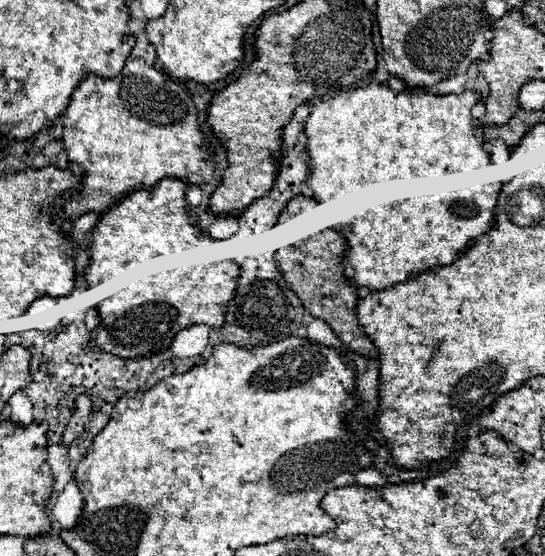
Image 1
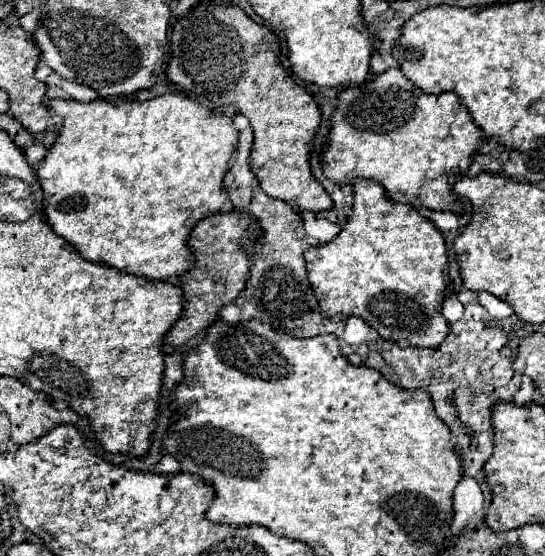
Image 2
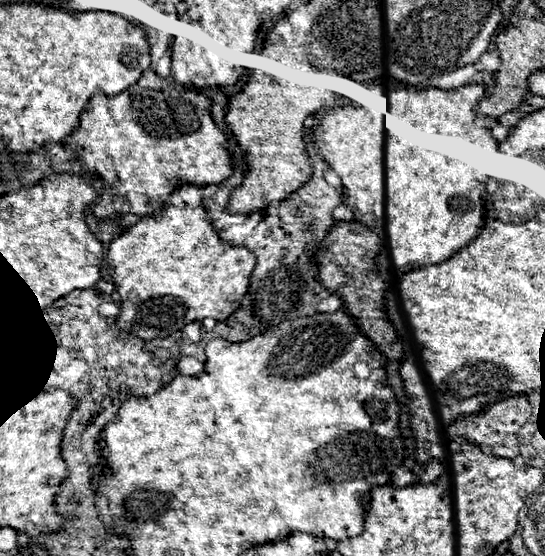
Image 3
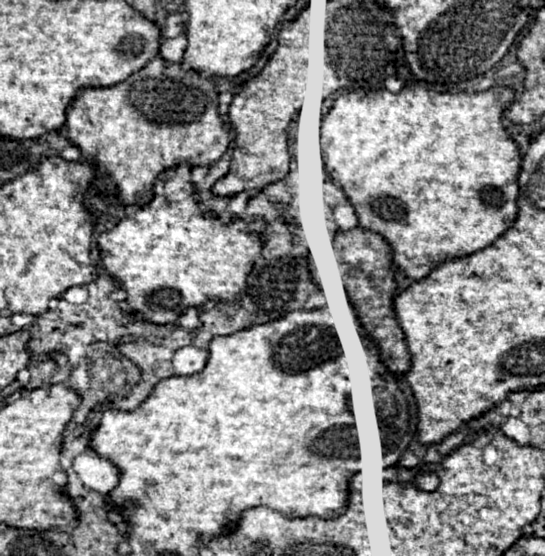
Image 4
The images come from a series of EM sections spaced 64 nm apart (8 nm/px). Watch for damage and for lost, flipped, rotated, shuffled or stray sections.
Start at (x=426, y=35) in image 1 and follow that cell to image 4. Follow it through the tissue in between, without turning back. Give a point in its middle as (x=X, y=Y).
(x=457, y=18)

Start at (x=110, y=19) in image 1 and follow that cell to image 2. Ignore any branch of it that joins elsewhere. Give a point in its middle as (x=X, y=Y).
(x=513, y=66)

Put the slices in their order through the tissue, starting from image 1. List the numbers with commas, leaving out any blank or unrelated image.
1, 2, 3, 4

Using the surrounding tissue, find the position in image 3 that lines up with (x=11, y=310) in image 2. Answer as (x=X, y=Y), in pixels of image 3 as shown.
(x=512, y=321)

